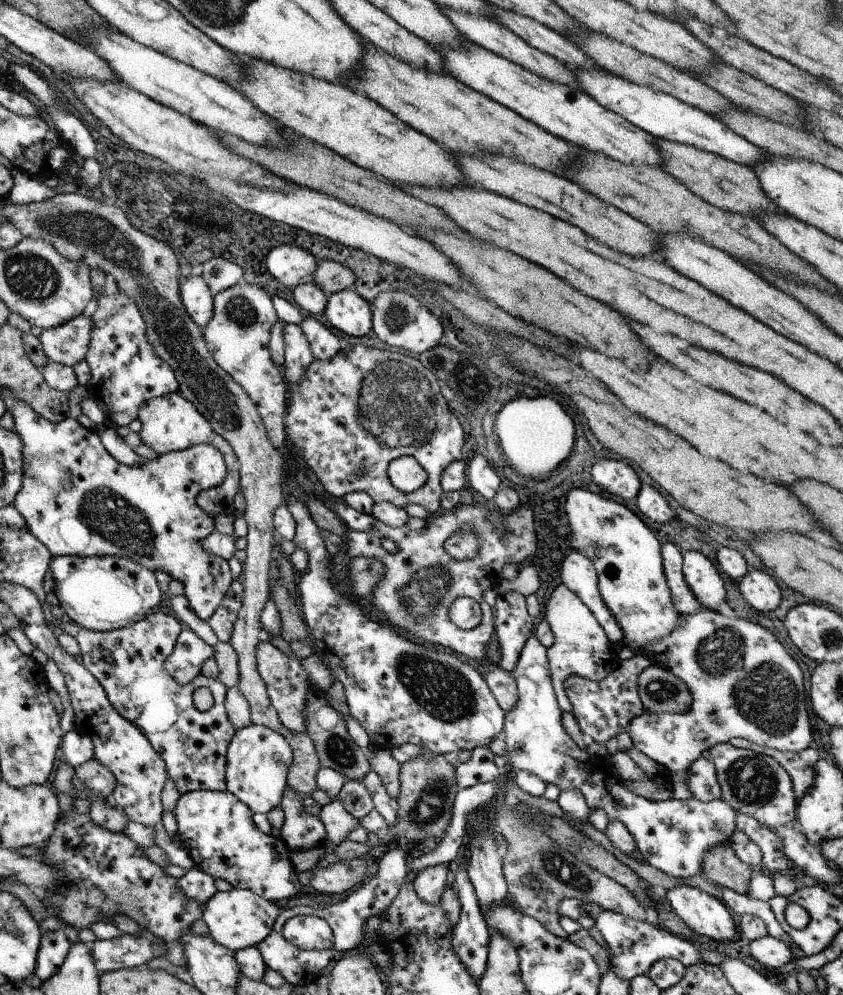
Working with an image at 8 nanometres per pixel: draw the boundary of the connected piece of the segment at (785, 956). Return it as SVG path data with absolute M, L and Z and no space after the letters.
M771 934L751 941L750 950L751 955L767 968L780 969L784 964L790 964L796 956L783 940Z

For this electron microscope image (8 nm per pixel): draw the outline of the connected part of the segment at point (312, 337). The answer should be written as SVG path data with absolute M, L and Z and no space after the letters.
M312 316L302 317L301 328L305 331L305 335L309 339L313 355L316 359L329 359L335 355L340 349L340 342L336 334Z

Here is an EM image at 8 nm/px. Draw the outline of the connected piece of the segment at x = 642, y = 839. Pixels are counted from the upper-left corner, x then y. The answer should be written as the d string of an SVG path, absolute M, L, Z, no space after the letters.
M535 634L530 635L516 668L511 672L519 699L516 708L505 713L502 738L509 758L506 772L514 775L525 770L543 778L547 784L556 784L561 792L580 791L590 809L603 808L610 821L619 820L629 828L644 862L674 878L702 876L706 851L720 843L729 844L730 836L737 829L735 818L738 812L722 799L707 803L694 797L649 801L624 788L609 762L589 756L564 730L560 720L563 711L553 689L547 650Z

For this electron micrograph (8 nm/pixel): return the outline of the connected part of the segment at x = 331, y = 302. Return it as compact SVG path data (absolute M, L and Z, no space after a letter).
M353 288L332 293L323 312L326 320L348 336L364 336L372 330L373 312L365 297Z

